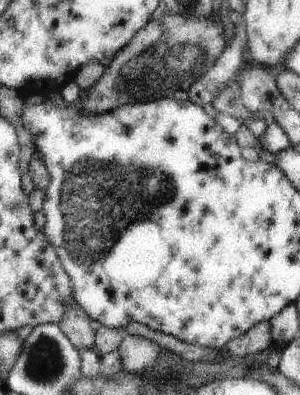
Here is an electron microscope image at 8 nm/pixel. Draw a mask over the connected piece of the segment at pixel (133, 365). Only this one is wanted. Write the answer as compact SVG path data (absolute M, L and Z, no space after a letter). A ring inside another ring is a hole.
M129 334L125 336L119 349L124 371L141 373L153 368L163 353L162 347L139 336Z

